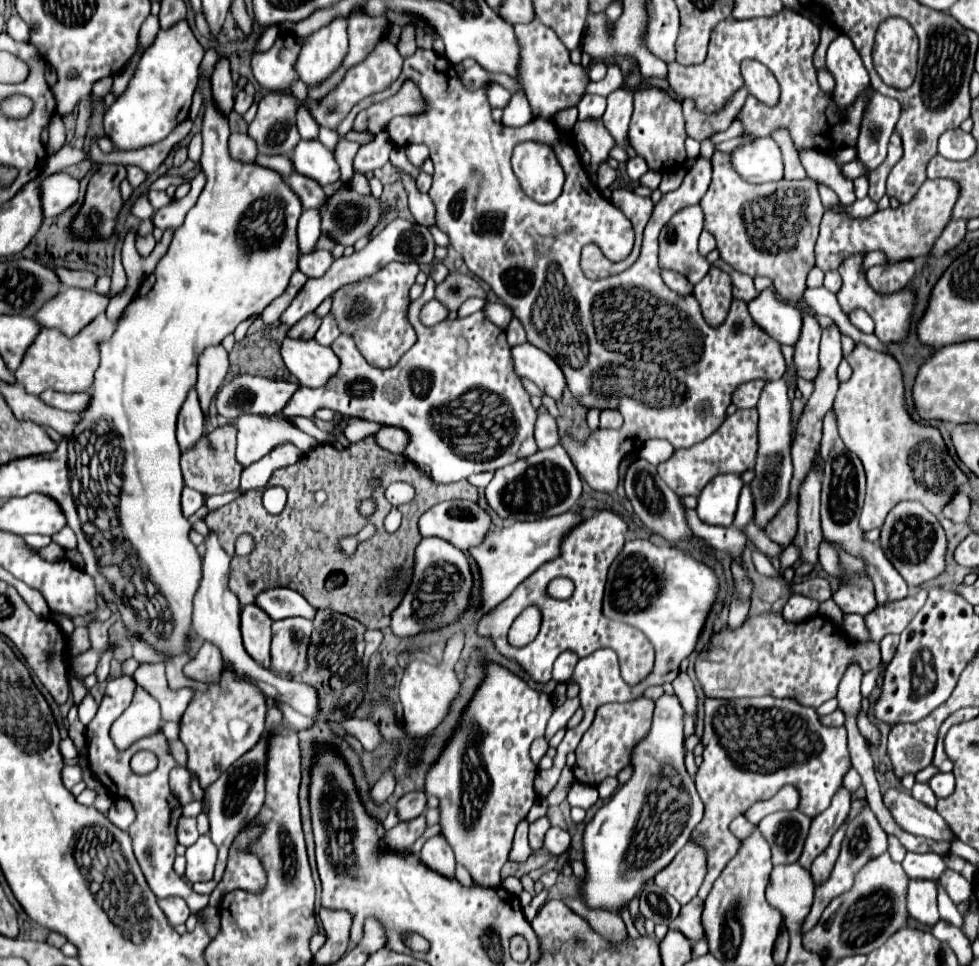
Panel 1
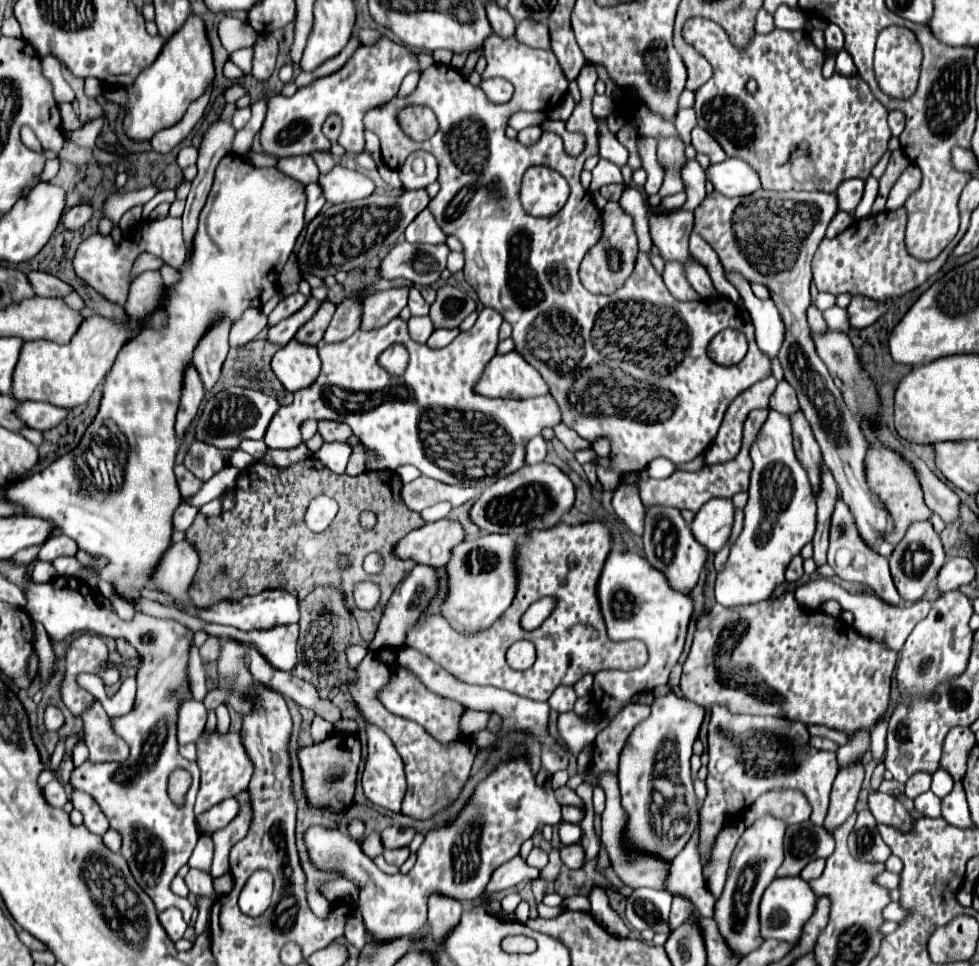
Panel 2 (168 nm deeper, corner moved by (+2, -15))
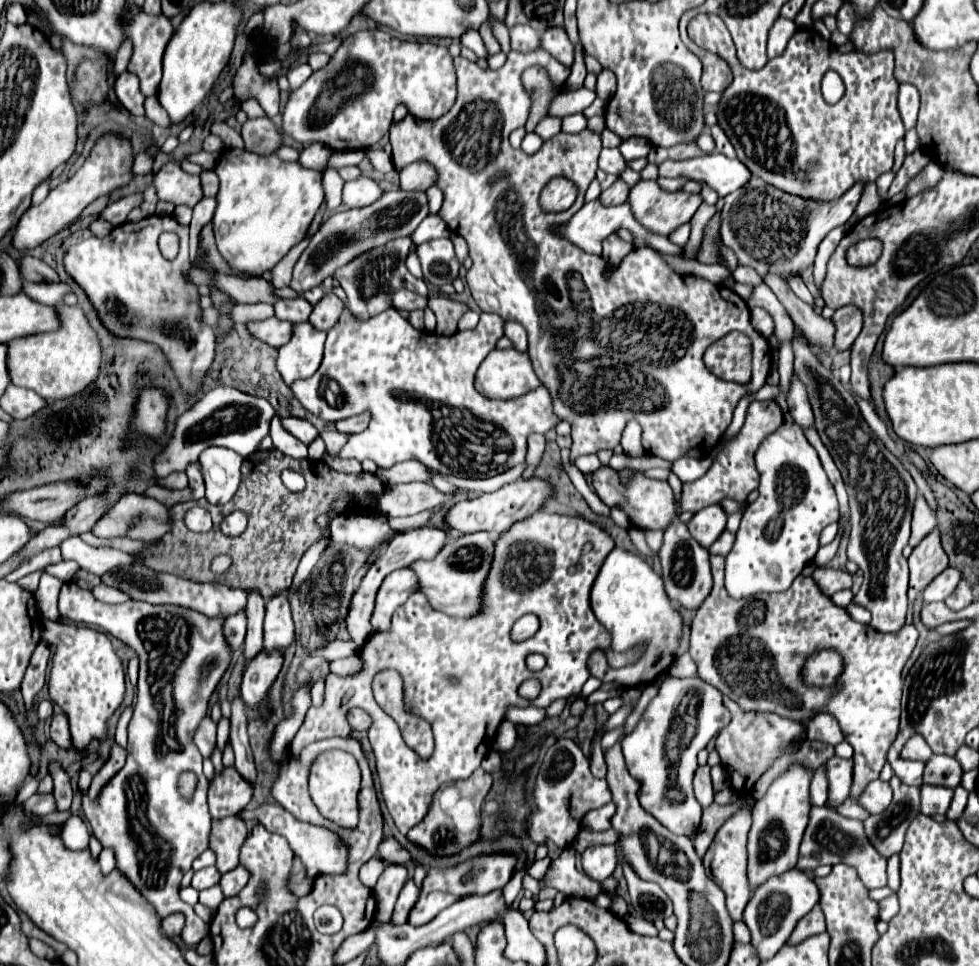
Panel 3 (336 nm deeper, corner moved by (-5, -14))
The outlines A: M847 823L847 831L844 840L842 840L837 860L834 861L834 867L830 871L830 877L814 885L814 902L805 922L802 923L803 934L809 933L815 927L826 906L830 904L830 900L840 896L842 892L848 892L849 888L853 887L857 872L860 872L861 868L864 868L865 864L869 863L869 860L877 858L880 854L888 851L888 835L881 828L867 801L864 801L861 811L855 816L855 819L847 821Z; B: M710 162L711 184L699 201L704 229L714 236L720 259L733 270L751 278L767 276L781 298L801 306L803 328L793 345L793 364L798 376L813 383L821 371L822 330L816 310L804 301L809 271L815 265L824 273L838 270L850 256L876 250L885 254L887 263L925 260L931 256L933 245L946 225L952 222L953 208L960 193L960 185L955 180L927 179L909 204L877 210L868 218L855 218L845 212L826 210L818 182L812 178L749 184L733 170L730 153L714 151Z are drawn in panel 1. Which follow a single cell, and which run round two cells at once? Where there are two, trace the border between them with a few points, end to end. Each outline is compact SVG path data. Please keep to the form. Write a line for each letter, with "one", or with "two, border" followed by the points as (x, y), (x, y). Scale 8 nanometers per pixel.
A: one
B: two, border (826, 210), (821, 216), (813, 248), (816, 264)

